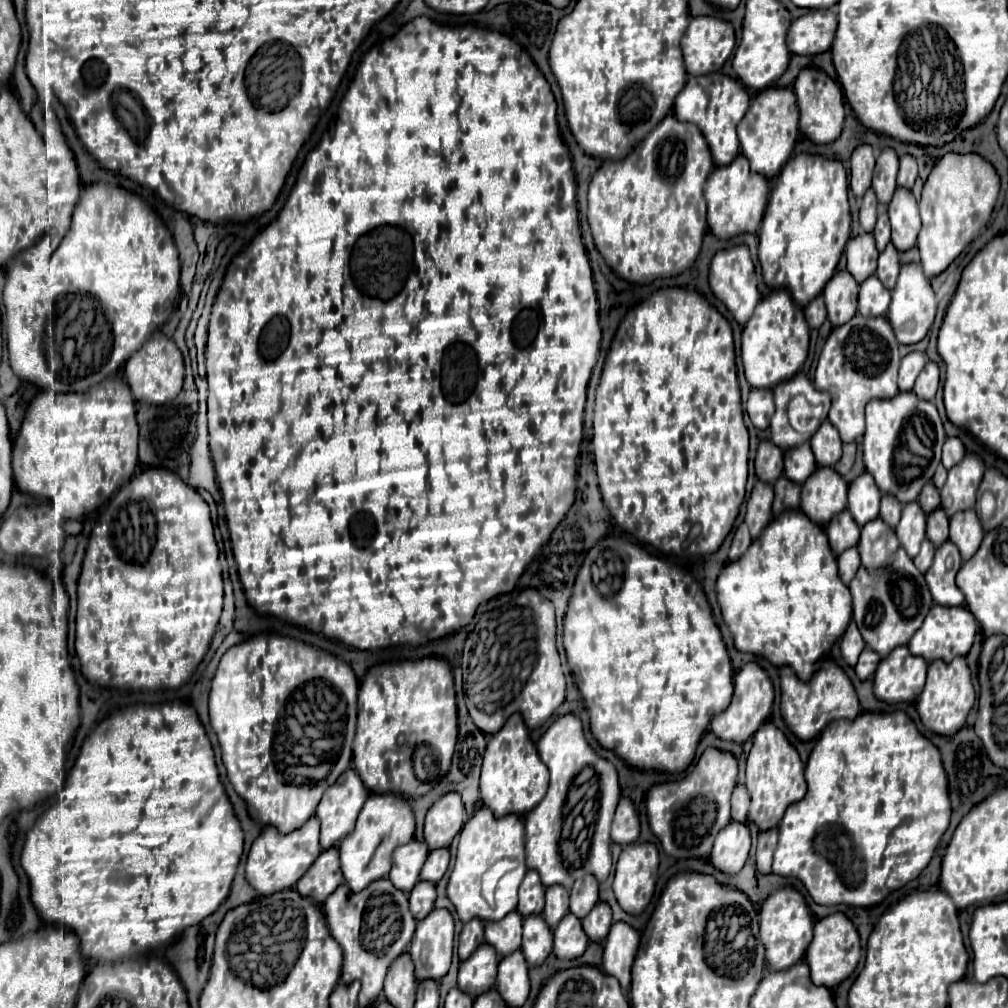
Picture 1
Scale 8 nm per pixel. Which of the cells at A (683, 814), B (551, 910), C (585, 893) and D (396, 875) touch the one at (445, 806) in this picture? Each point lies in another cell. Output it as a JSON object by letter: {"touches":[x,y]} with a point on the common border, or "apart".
{"A":"apart","B":"apart","C":"apart","D":{"touches":[427,845]}}

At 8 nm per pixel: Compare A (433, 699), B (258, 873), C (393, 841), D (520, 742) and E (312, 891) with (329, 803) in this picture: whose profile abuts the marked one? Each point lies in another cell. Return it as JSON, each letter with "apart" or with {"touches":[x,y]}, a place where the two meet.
{"A":{"touches":[360,778]},"B":{"touches":[319,832]},"C":{"touches":[355,821]},"D":"apart","E":{"touches":[330,848]}}

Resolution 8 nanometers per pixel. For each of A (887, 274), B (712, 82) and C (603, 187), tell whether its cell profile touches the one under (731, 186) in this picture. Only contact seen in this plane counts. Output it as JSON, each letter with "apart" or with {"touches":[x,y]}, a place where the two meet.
{"A":"apart","B":{"touches":[729,162]},"C":{"touches":[705,200]}}

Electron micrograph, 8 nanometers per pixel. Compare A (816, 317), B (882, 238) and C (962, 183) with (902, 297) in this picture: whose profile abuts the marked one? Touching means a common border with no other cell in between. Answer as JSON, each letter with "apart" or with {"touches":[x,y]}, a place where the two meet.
{"A":"apart","B":"apart","C":{"touches":[924,273]}}

